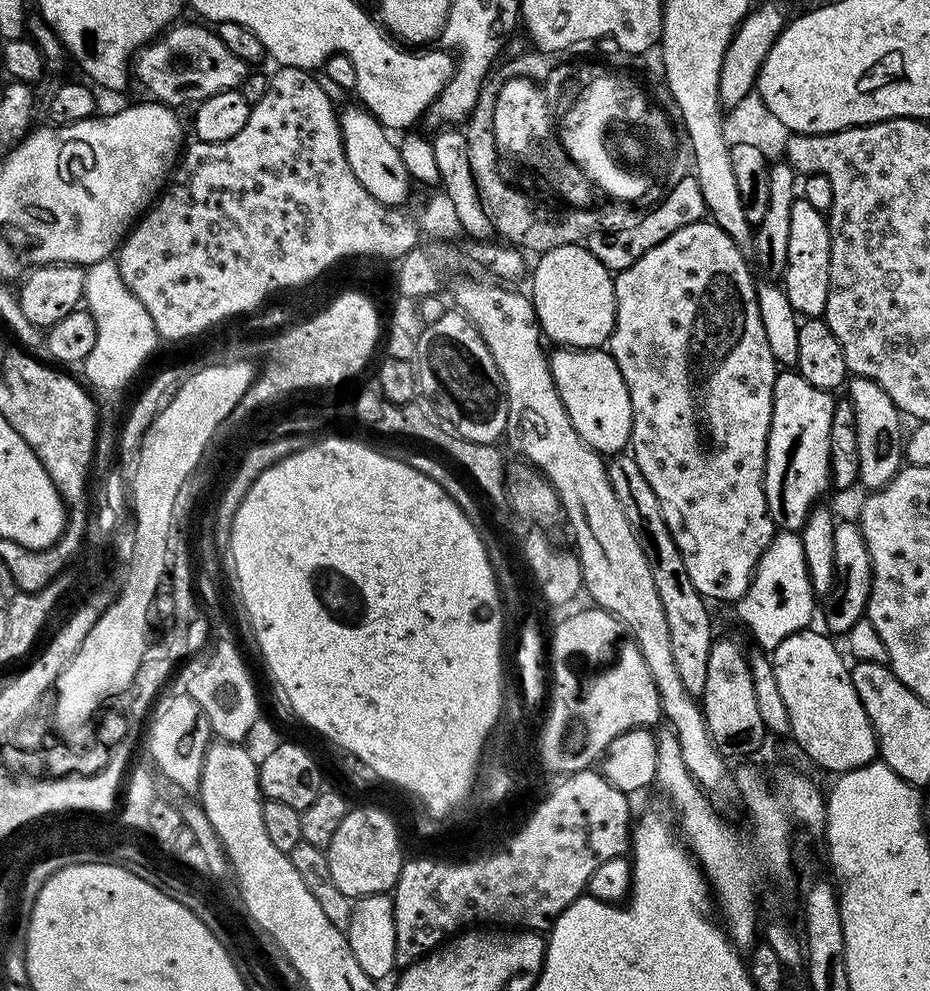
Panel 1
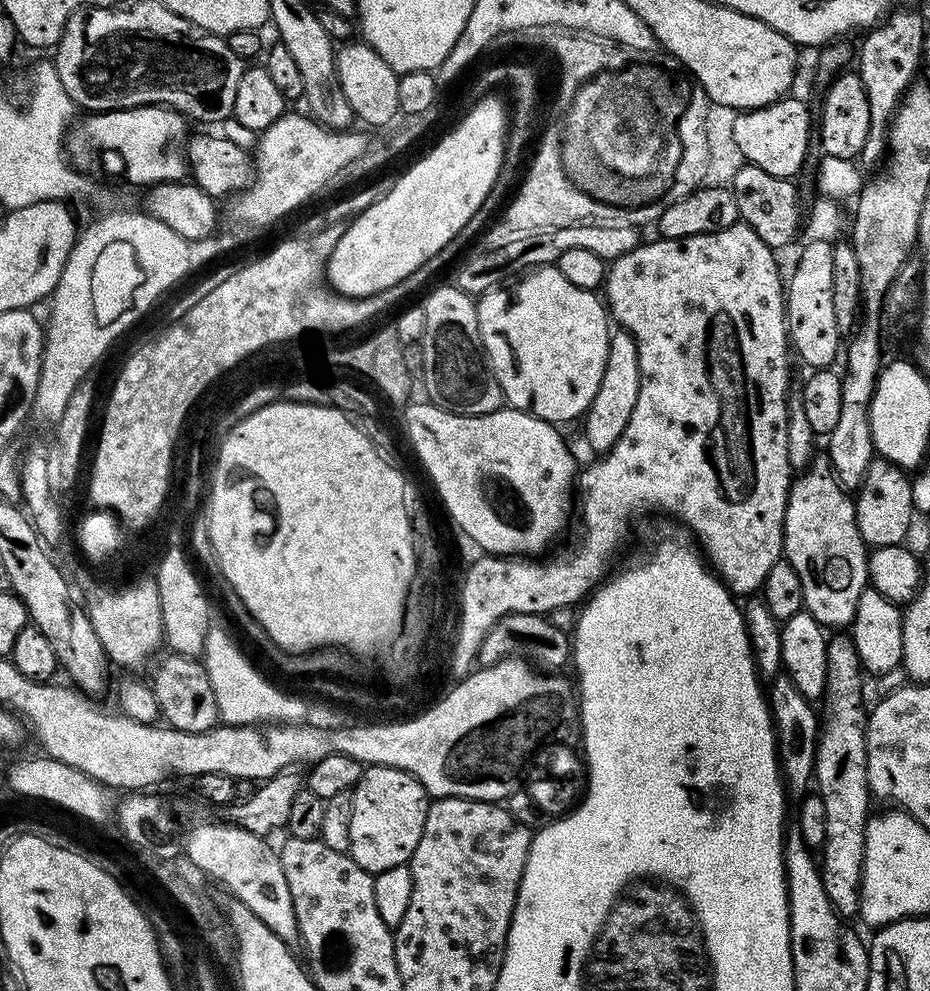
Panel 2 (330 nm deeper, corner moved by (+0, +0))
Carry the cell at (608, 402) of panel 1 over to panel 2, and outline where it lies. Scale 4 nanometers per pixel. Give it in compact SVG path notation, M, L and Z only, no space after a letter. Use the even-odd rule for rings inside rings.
M541 266L535 270L529 271L523 277L524 281L513 290L512 296L508 292L493 290L483 293L476 300L476 313L478 314L478 330L482 330L482 342L488 352L488 361L492 367L492 373L498 378L500 389L504 392L504 399L511 407L521 408L523 412L530 412L537 416L539 420L547 420L548 423L557 426L563 425L563 420L579 421L587 412L590 402L594 402L594 394L598 394L598 382L602 382L602 370L606 370L606 350L608 349L608 338L610 335L610 316L606 311L606 304L603 299L596 297L595 291L587 288L574 286L562 274L559 267Z

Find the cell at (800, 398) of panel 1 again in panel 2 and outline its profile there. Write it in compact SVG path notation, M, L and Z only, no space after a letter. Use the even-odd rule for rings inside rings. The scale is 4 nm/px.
M813 455L812 463L793 479L792 487L788 490L783 555L794 566L794 570L798 570L798 578L802 578L804 608L825 629L844 630L851 625L854 610L858 610L858 598L862 590L869 587L868 553L869 549L858 534L853 497L836 481L827 455Z

